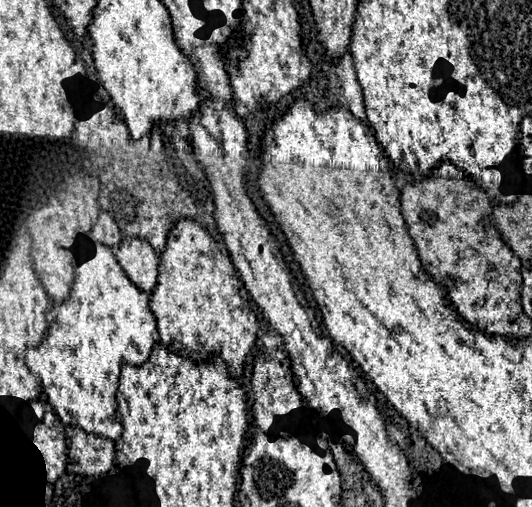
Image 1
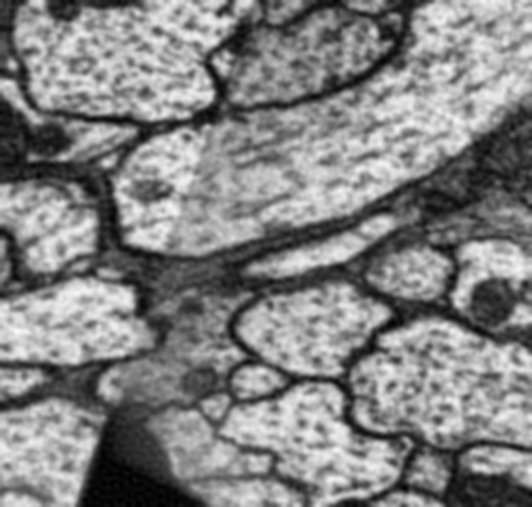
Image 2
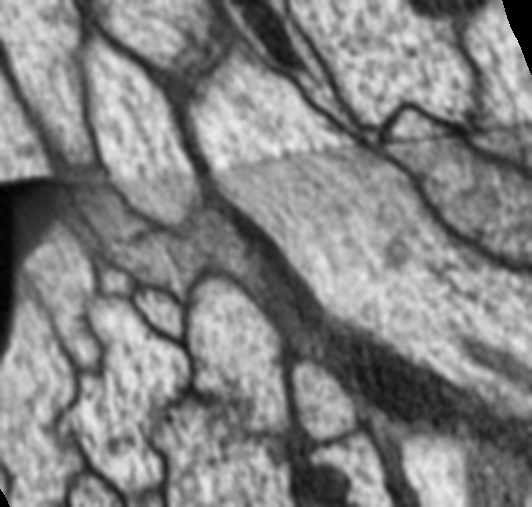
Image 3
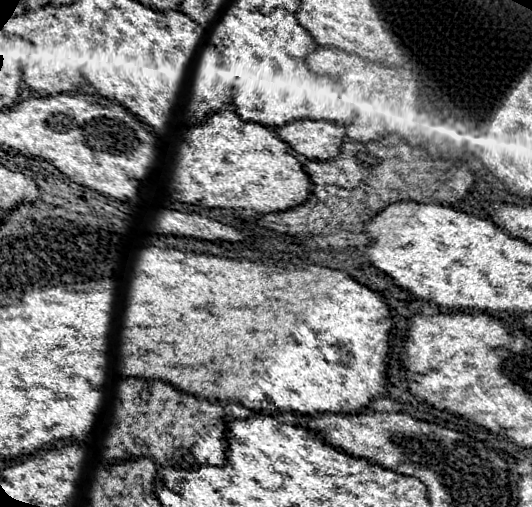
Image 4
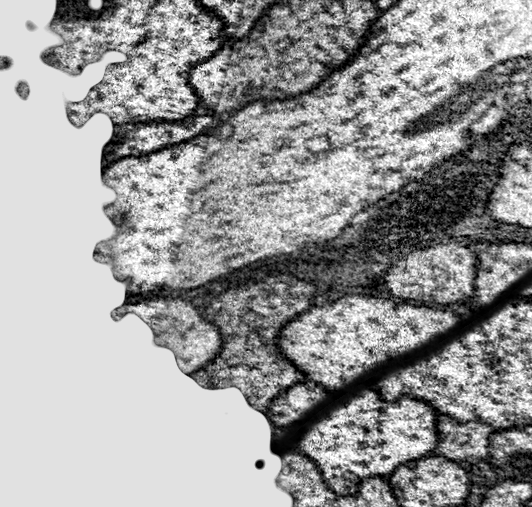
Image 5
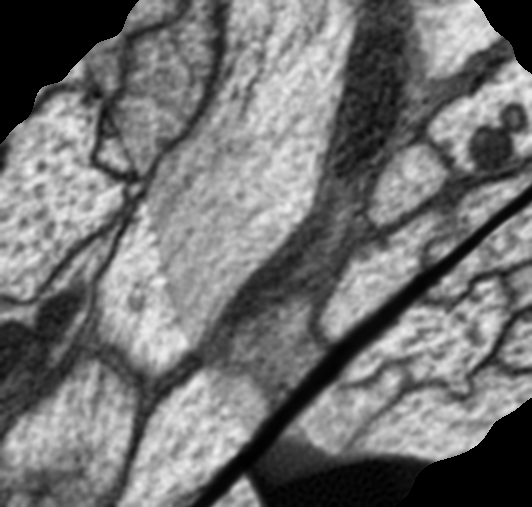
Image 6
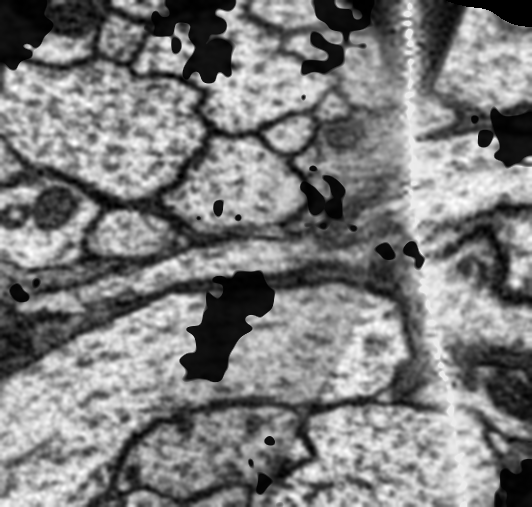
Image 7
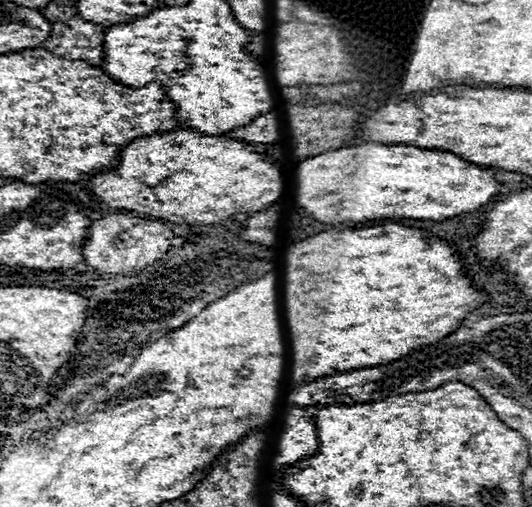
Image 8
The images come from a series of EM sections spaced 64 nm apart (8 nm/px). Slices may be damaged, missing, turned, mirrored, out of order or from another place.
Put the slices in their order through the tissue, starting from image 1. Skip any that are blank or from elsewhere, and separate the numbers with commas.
1, 7, 2, 4, 6, 3, 5, 8

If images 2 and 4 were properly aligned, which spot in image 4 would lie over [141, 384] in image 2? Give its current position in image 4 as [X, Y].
[432, 178]

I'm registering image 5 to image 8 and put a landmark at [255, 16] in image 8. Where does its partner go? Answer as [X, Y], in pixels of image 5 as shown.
[298, 467]

